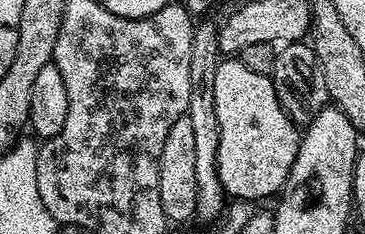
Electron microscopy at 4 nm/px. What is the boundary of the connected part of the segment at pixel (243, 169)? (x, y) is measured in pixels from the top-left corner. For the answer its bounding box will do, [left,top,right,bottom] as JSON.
[213,59,302,203]

